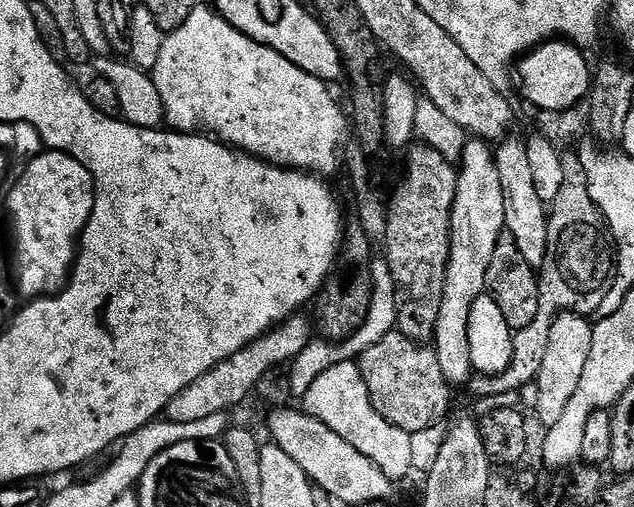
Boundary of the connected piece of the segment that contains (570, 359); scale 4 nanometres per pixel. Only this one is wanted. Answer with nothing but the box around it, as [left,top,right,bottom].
[535,312,593,426]

